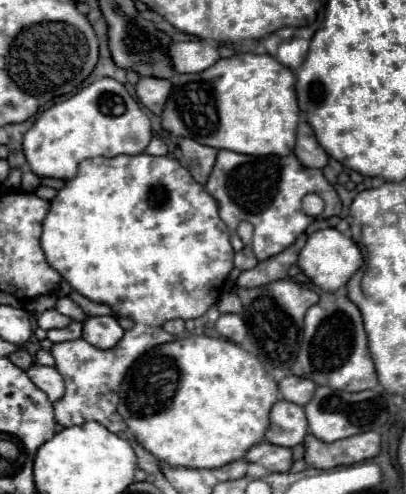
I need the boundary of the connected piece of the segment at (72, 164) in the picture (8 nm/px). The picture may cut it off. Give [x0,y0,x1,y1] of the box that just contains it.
[23,79,151,179]

